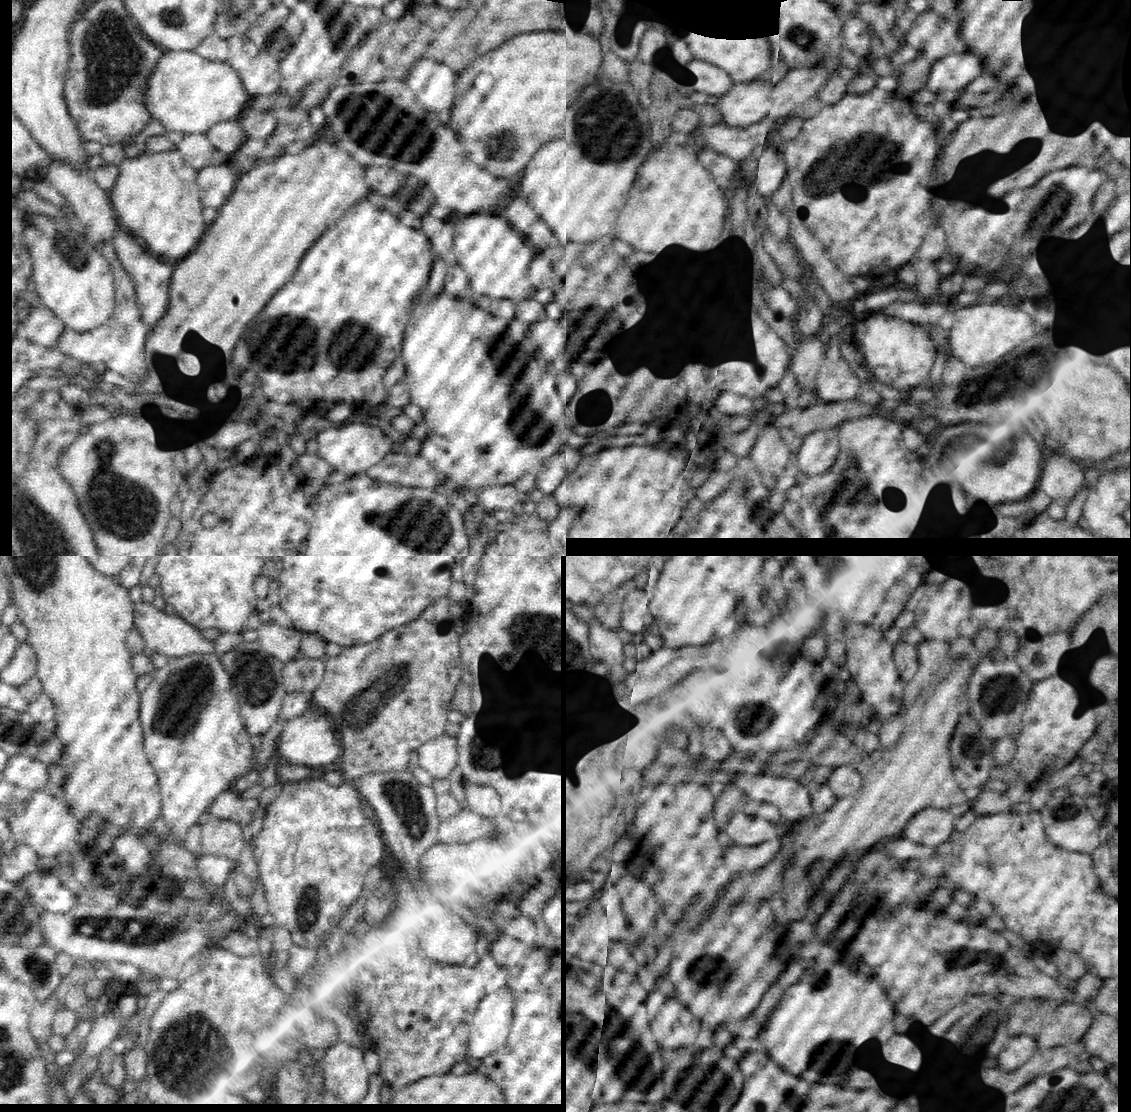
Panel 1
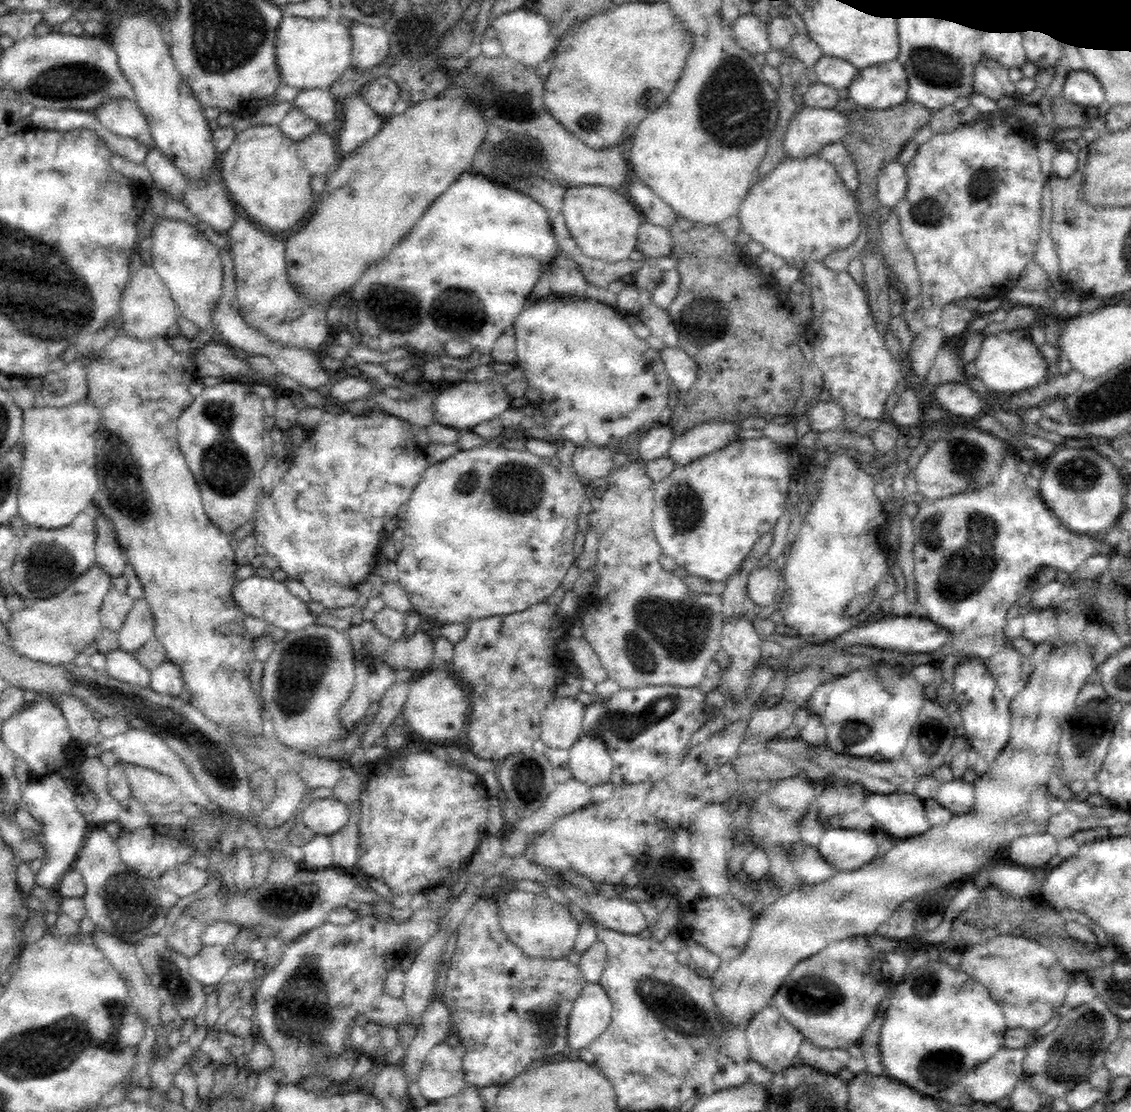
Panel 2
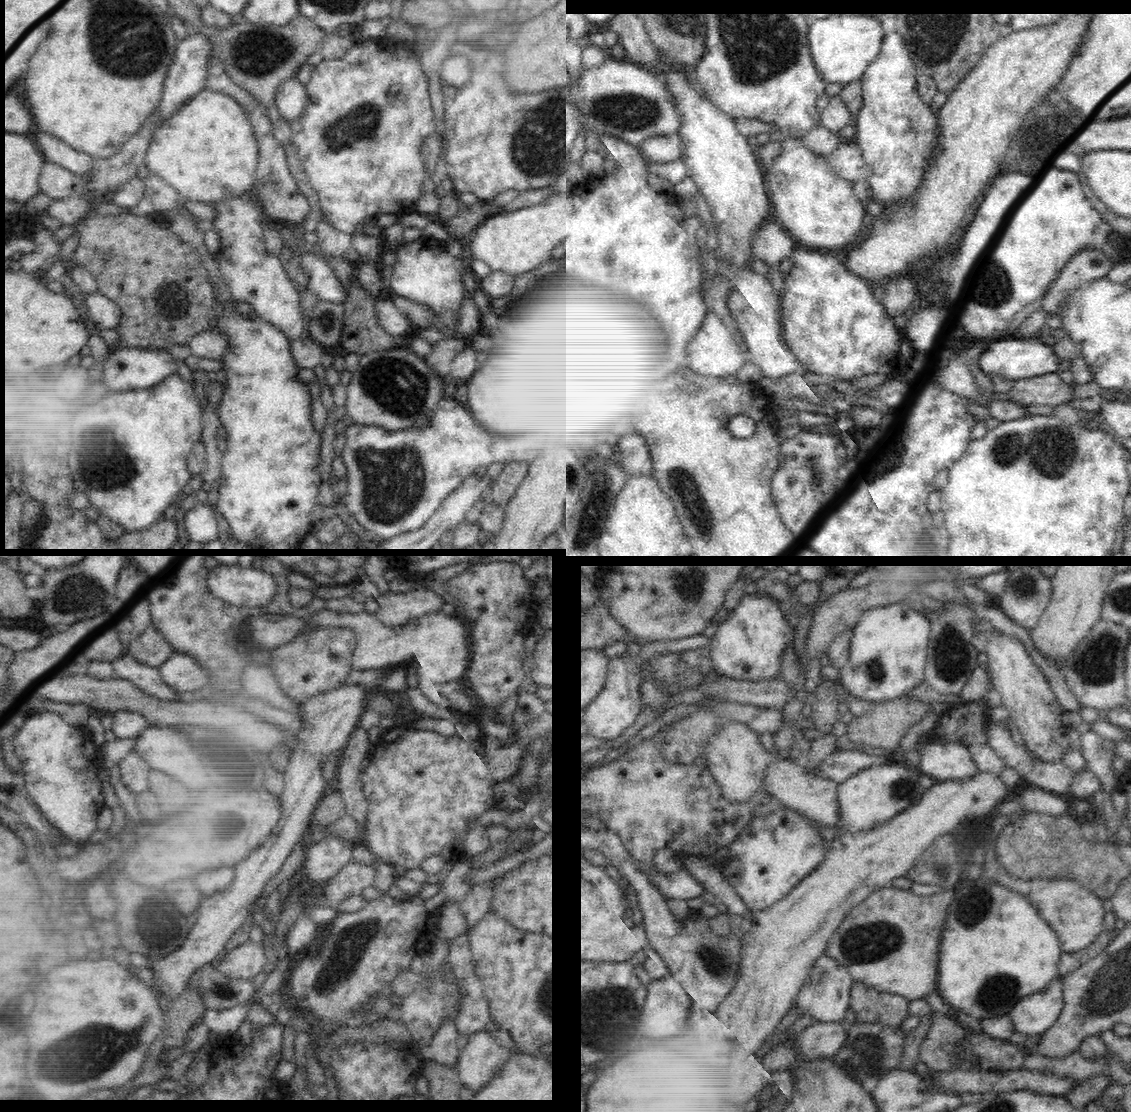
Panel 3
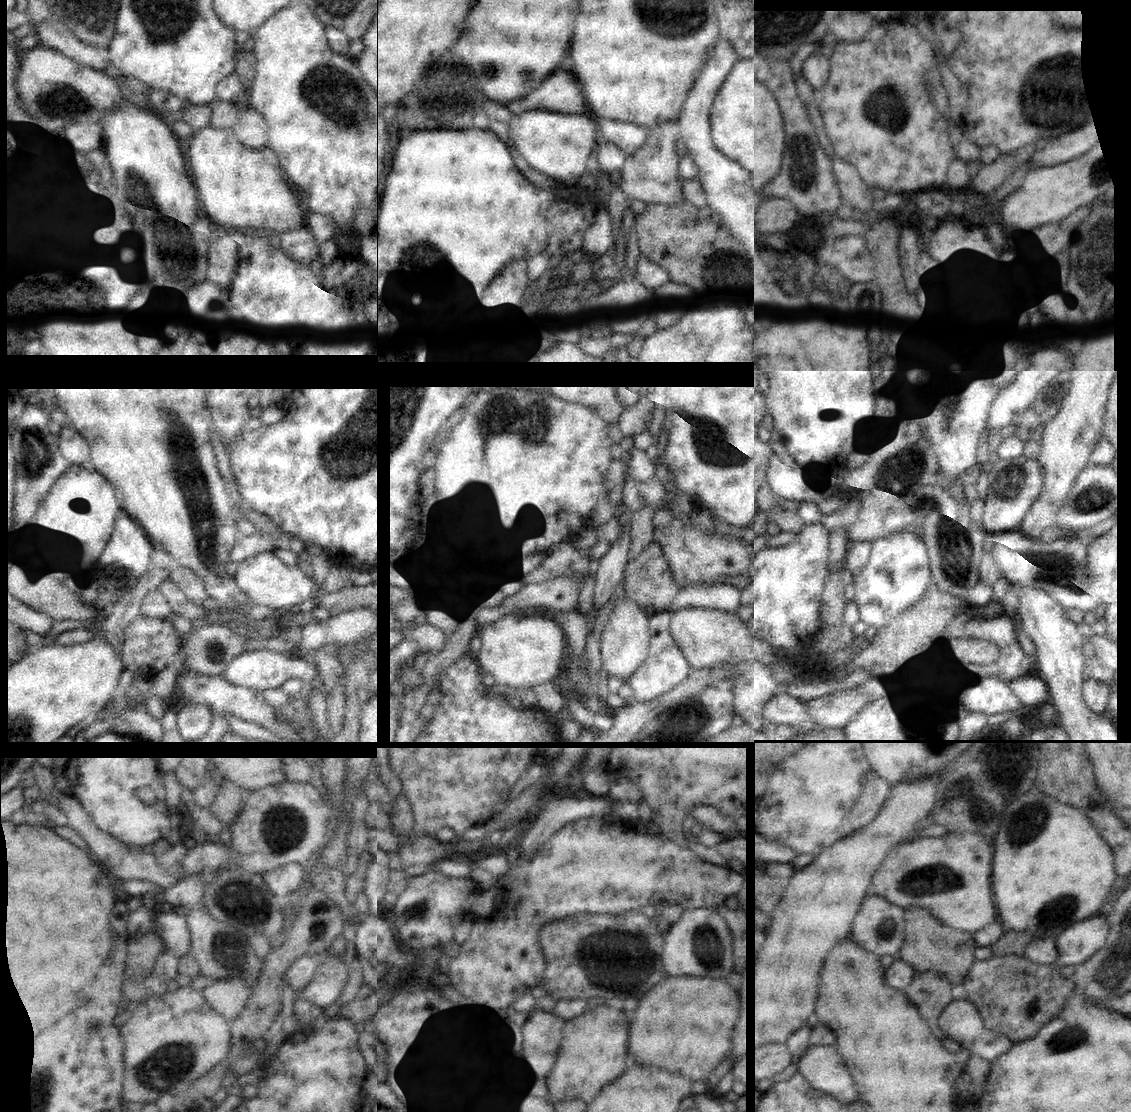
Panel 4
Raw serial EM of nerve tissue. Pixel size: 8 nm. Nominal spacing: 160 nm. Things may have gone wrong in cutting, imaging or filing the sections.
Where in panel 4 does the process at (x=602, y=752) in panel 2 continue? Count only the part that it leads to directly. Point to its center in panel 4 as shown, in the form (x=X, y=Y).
(x=666, y=666)

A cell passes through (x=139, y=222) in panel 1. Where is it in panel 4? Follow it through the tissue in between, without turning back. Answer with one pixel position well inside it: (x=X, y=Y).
(x=236, y=186)

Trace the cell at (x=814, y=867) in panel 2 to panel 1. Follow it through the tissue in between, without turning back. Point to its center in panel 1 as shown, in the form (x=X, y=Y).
(x=740, y=859)

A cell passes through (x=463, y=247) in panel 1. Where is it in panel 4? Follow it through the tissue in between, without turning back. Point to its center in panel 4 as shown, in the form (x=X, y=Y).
(x=560, y=146)

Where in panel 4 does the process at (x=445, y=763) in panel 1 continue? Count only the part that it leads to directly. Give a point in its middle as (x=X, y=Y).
(x=625, y=642)

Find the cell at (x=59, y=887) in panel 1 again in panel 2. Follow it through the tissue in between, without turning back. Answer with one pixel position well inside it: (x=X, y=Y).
(x=185, y=880)

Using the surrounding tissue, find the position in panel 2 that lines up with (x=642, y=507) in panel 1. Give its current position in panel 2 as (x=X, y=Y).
(x=756, y=497)

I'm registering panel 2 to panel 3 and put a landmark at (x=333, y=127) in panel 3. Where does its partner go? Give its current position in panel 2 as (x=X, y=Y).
(x=937, y=206)

